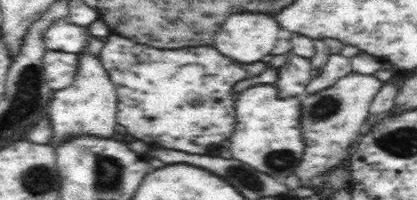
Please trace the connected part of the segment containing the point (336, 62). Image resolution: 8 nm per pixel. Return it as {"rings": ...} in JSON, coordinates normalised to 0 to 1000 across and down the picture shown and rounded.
{"rings":[[[782,270],[770,290],[775,300],[772,360],[743,400],[731,445],[734,475],[796,435],[818,385],[844,355],[839,285],[820,270]]]}

